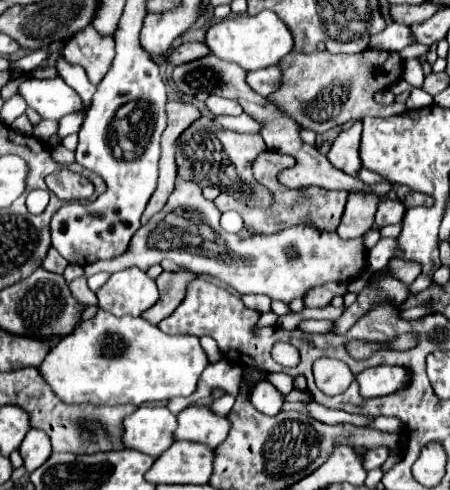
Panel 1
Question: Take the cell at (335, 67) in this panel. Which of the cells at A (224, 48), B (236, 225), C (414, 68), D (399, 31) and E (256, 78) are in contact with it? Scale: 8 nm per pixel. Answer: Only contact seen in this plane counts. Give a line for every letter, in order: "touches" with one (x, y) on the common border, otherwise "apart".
A: touches (285, 56)
B: apart
C: touches (404, 68)
D: touches (384, 49)
E: touches (282, 81)

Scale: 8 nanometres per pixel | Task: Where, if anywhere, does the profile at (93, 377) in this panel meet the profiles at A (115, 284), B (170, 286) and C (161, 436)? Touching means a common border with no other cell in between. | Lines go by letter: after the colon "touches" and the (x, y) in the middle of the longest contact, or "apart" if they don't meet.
A: touches (118, 315)
B: touches (149, 321)
C: touches (149, 403)

